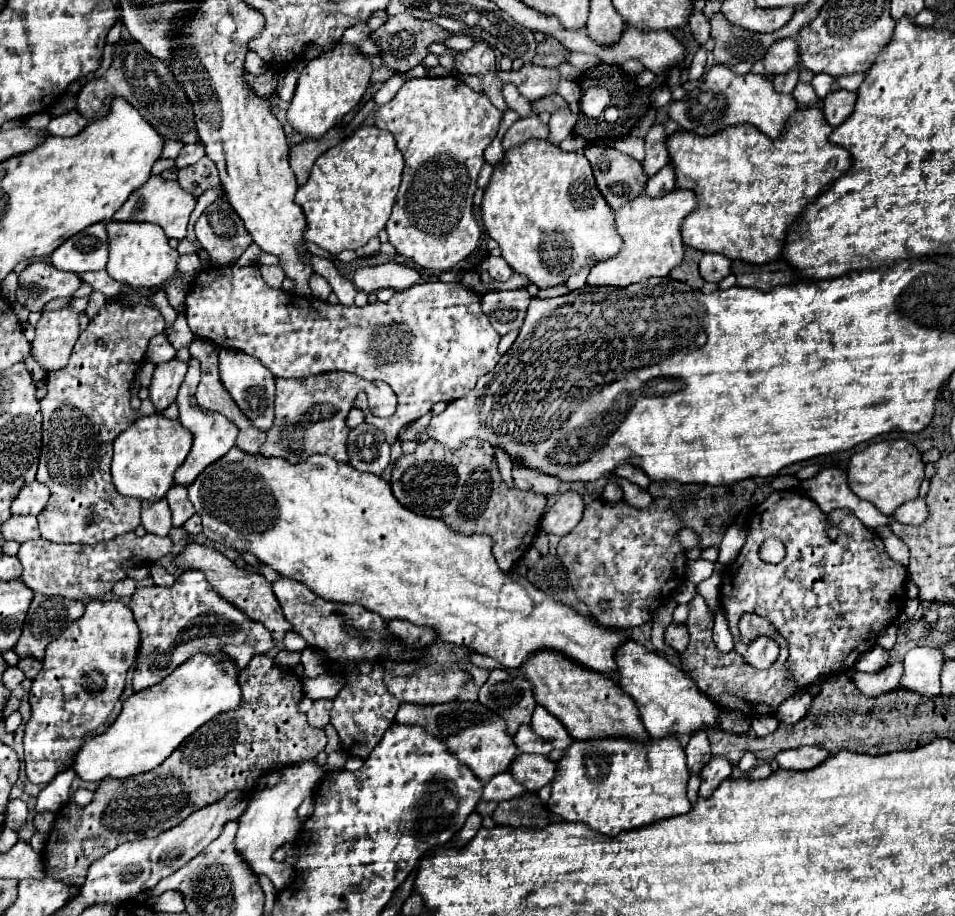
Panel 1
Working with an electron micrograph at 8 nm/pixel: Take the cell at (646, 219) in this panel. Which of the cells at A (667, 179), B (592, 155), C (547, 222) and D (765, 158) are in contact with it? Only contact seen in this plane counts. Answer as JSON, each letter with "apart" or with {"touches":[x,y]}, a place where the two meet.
{"A":{"touches":[659,195]},"B":{"touches":[629,201]},"C":{"touches":[620,237]},"D":{"touches":[690,212]}}

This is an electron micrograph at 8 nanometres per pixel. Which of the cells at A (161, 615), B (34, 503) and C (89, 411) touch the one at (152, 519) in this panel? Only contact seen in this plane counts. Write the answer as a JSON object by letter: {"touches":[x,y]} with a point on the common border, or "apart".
{"A":"apart","B":"apart","C":{"touches":[139,512]}}

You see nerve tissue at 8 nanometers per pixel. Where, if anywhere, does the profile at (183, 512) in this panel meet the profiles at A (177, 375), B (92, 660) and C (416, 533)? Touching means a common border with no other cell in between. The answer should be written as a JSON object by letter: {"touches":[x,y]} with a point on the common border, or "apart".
{"A":"apart","B":"apart","C":{"touches":[190,500]}}

